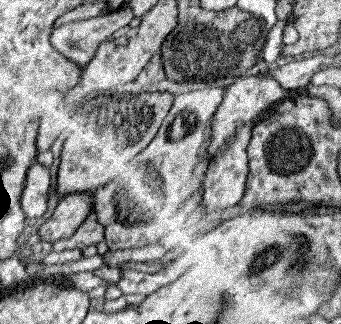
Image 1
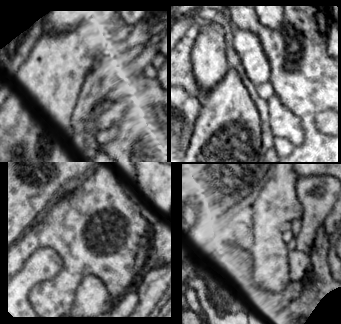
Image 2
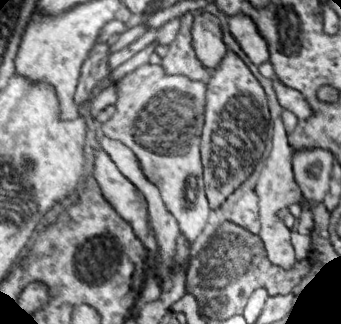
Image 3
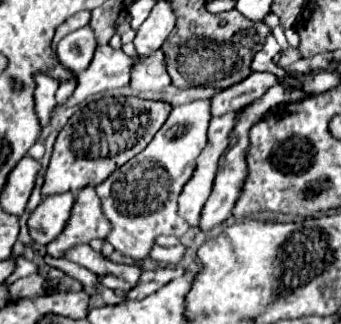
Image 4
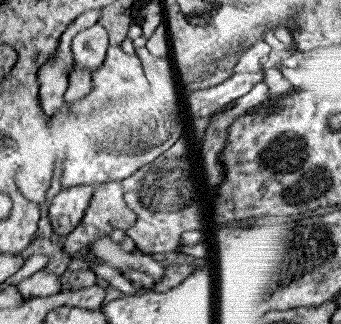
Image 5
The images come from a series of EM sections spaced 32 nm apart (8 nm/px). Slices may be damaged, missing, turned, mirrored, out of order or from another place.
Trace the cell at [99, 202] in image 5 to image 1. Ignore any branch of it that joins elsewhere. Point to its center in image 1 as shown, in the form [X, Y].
[90, 233]

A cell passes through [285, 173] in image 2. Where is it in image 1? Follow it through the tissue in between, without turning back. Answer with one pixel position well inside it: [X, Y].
[114, 66]

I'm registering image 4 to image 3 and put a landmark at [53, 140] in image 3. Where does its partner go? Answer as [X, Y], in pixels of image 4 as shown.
[233, 261]

